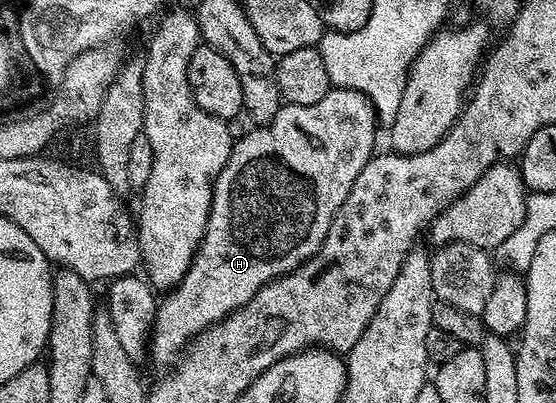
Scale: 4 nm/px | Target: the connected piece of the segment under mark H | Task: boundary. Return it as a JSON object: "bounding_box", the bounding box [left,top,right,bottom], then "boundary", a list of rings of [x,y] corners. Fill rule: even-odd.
{"bounding_box":[147,87,379,370],"boundary":[[[330,87],[329,92],[323,94],[323,98],[319,98],[319,102],[315,102],[311,106],[282,103],[273,121],[264,126],[250,127],[251,130],[246,136],[238,135],[234,139],[231,154],[227,158],[223,170],[213,181],[213,197],[211,198],[211,210],[207,218],[207,230],[205,231],[205,237],[201,240],[201,245],[197,247],[197,255],[193,257],[187,274],[177,283],[177,287],[160,297],[153,330],[149,337],[147,356],[150,361],[153,359],[161,367],[161,370],[172,369],[185,349],[188,348],[190,340],[196,338],[200,332],[207,331],[212,324],[218,324],[223,317],[238,312],[244,304],[251,302],[251,298],[255,298],[255,294],[259,294],[259,290],[263,286],[267,286],[273,280],[278,280],[280,276],[286,276],[288,272],[294,272],[300,264],[304,264],[306,260],[317,253],[318,248],[325,241],[325,235],[331,226],[333,215],[341,209],[347,194],[351,194],[355,178],[359,178],[363,166],[367,166],[367,162],[373,159],[375,155],[373,143],[377,140],[377,128],[379,129],[377,111],[373,109],[373,103],[366,96],[350,88]],[[285,164],[295,175],[302,176],[305,180],[285,180]]]}

